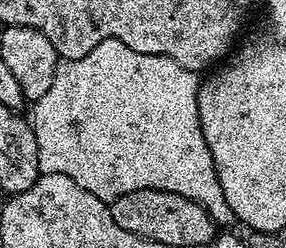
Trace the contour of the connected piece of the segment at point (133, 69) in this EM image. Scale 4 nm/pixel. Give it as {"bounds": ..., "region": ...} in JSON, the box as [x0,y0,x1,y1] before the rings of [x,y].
{"bounds":[31,39,233,225],"region":[[[118,39],[99,41],[99,45],[95,45],[95,49],[91,49],[91,53],[87,53],[87,57],[58,62],[55,81],[51,81],[51,89],[47,89],[47,93],[43,93],[43,97],[39,97],[32,104],[31,122],[35,141],[39,145],[41,174],[63,173],[67,177],[71,177],[71,181],[75,181],[75,185],[83,185],[83,189],[87,189],[87,193],[95,193],[95,197],[106,201],[123,197],[123,193],[135,193],[139,189],[159,189],[167,193],[179,193],[179,197],[187,197],[191,201],[203,205],[203,209],[207,209],[207,213],[212,217],[214,223],[224,225],[225,222],[230,222],[233,219],[233,211],[227,205],[227,197],[223,197],[223,185],[219,183],[215,161],[211,157],[211,149],[207,149],[207,141],[203,137],[199,125],[198,86],[198,76],[183,65],[179,65],[179,61],[171,61],[171,57],[166,55],[139,53],[135,49],[123,45],[123,41]]]}

